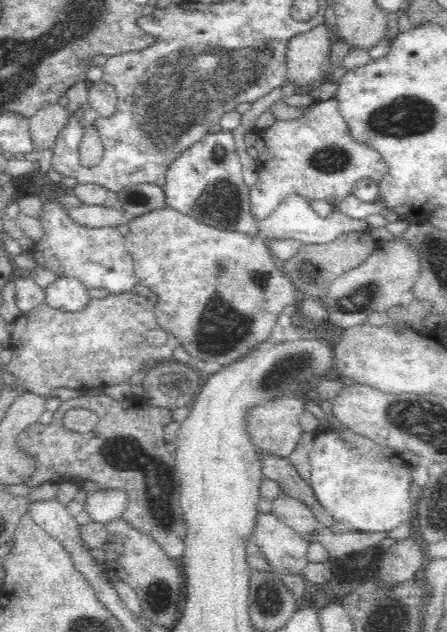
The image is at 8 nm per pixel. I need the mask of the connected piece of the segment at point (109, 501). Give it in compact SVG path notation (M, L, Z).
M100 489L98 493L92 493L88 497L88 505L84 507L84 511L92 517L92 521L108 525L116 517L122 517L126 507L128 507L128 495L124 489L116 489L116 491Z

